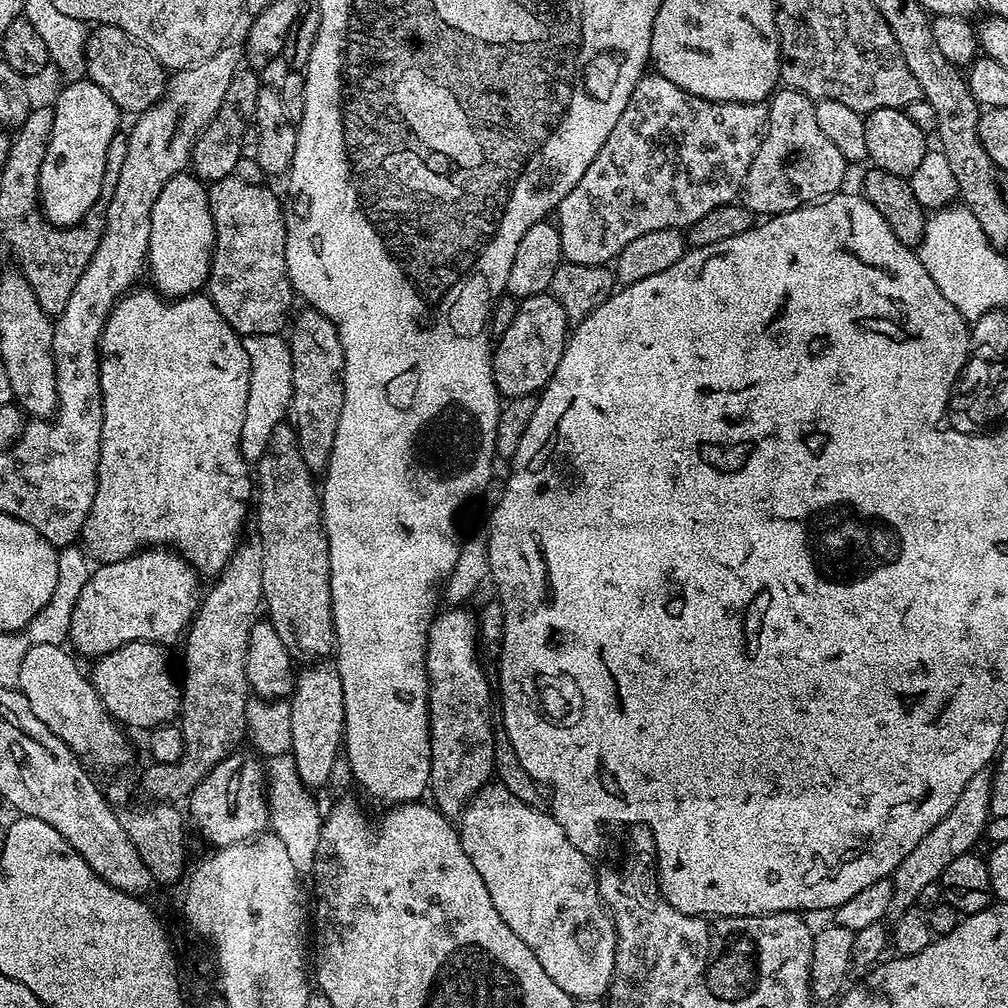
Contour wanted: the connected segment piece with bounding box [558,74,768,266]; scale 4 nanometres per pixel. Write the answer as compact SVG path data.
M646 74L634 86L634 90L626 102L626 110L622 110L622 118L618 118L614 130L610 130L610 138L606 138L602 150L598 150L598 158L594 158L594 162L590 162L590 166L586 170L586 174L582 174L578 186L574 186L574 190L570 190L570 194L566 194L566 198L562 198L558 209L558 217L560 216L558 227L562 238L563 259L567 263L581 264L582 266L607 265L609 262L615 261L618 253L626 246L630 246L630 242L634 242L634 238L642 238L642 234L650 234L650 230L666 230L667 228L687 230L692 227L694 222L698 222L698 218L710 214L710 210L723 204L733 203L741 195L744 179L750 170L750 162L754 162L754 154L758 154L758 146L762 146L762 138L766 129L768 129L767 103L743 104L729 100L698 98L694 94L674 86L674 82L670 82L670 78L659 74Z

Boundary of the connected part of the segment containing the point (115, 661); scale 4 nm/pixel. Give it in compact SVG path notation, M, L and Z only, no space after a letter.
M147 640L123 644L118 650L99 657L90 668L90 679L100 700L112 719L121 725L151 730L160 724L171 724L179 717L181 708L181 685L178 676L168 665L163 647Z

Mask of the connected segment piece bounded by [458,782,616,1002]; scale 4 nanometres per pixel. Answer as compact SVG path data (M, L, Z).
M489 782L460 813L458 831L466 858L474 862L474 870L478 870L482 882L486 882L486 890L490 890L494 910L498 910L502 922L534 950L534 958L538 958L542 970L546 970L573 1001L601 999L608 991L616 965L616 928L596 885L593 861L566 838L566 830L558 826L556 817L514 798L504 784Z

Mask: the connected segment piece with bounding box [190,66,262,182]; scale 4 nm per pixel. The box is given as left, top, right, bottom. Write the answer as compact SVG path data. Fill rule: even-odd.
M244 66L237 71L236 77L230 82L230 90L226 90L226 98L218 110L218 114L200 131L196 145L192 147L190 168L201 181L221 180L235 173L241 160L240 143L242 134L250 127L254 117L254 106L258 106L258 94L262 87L257 73Z

